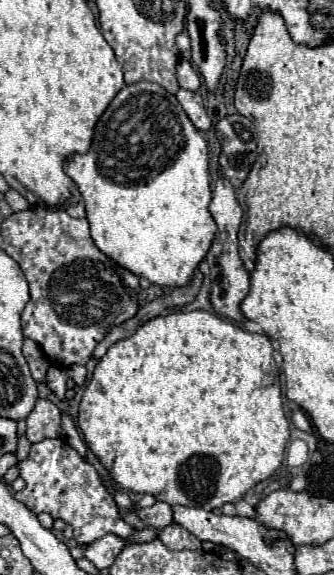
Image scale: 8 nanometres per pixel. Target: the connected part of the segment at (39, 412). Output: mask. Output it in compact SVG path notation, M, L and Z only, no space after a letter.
M39 399L33 413L27 417L27 439L39 443L61 435L61 411L49 399Z

